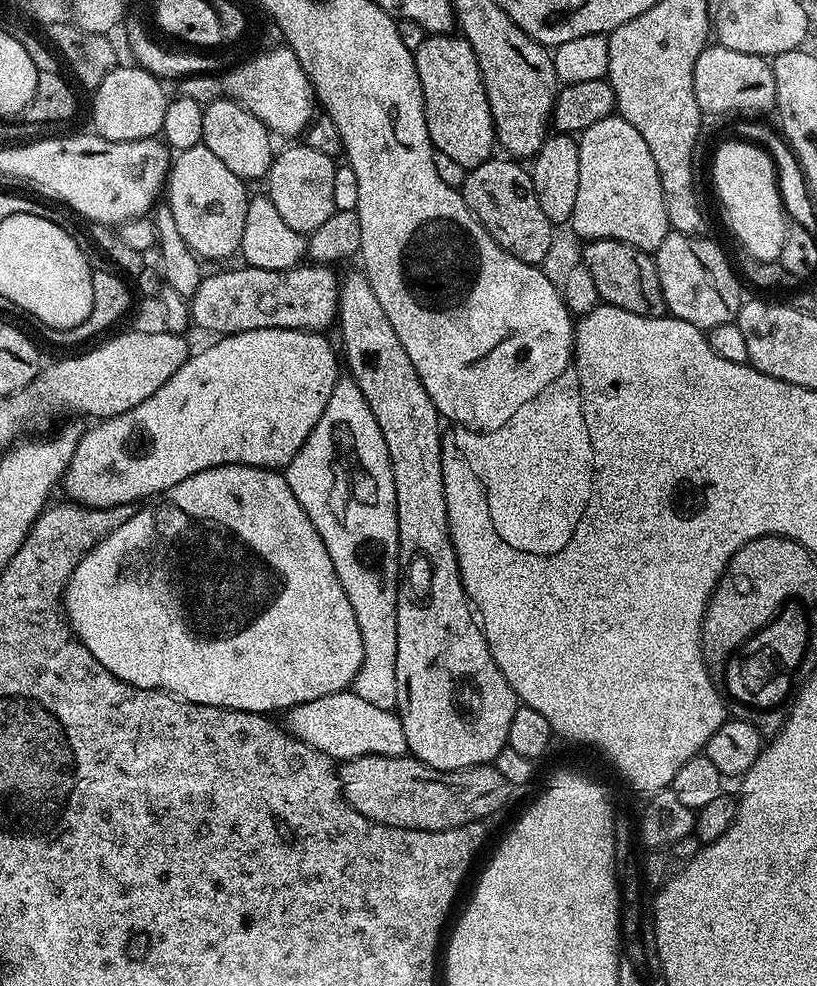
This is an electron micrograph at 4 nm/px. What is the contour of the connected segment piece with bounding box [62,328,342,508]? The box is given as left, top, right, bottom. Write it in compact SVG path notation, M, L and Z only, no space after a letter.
M263 328L262 330L235 332L233 336L213 339L214 342L209 348L204 348L201 352L193 351L189 355L188 361L174 374L174 378L170 378L170 382L165 382L159 390L154 390L154 394L150 394L150 398L146 398L146 402L138 402L138 406L134 406L134 410L126 410L126 414L110 416L93 423L96 425L89 432L81 431L80 441L74 450L74 458L70 458L70 466L62 477L62 492L64 488L65 494L68 495L65 497L69 501L85 504L88 508L117 508L123 504L132 506L137 502L155 498L161 492L170 490L170 486L178 486L178 482L186 482L186 478L190 478L190 474L198 474L202 470L210 470L223 464L245 464L255 468L273 470L287 468L289 462L294 458L294 454L298 454L298 450L302 450L302 442L306 442L306 438L310 438L310 430L314 430L314 426L318 426L318 418L322 418L322 410L326 410L326 402L330 402L330 394L334 394L334 386L342 376L337 349L334 344L334 349L332 349L332 344L326 337L327 335L319 332Z

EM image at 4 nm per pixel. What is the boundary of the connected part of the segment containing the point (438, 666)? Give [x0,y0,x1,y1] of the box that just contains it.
[339,270,518,772]

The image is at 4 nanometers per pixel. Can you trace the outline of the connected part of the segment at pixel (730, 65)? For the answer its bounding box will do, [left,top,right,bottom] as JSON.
[694,42,776,118]

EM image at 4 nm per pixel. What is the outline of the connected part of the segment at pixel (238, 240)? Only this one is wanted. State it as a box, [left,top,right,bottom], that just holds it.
[166,142,250,261]

